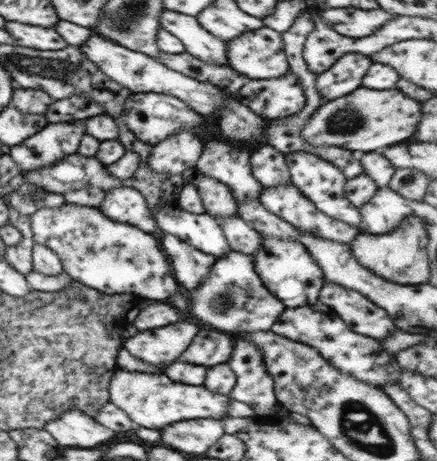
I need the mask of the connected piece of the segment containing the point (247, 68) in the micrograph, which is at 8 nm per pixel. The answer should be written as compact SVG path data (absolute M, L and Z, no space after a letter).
M266 26L226 43L228 65L249 79L282 76L289 69L281 32Z

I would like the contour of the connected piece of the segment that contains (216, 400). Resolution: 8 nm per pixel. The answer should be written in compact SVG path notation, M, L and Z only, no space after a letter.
M117 369L109 384L110 402L121 408L138 426L162 428L176 420L188 418L222 418L228 414L230 398L214 394L204 386L190 386L172 382L166 374L144 374Z

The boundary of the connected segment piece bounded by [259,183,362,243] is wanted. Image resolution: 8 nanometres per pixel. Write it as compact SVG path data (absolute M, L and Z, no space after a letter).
M292 183L285 186L274 186L273 188L262 188L259 202L275 216L282 218L285 222L292 224L295 228L320 235L326 239L349 243L354 240L362 230L358 227L352 227L342 220L334 220L324 212L316 209L316 206L306 198L296 186Z

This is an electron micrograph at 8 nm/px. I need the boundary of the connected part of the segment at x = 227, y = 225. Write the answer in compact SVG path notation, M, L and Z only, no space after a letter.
M239 216L217 218L232 251L253 255L260 249L263 236Z

